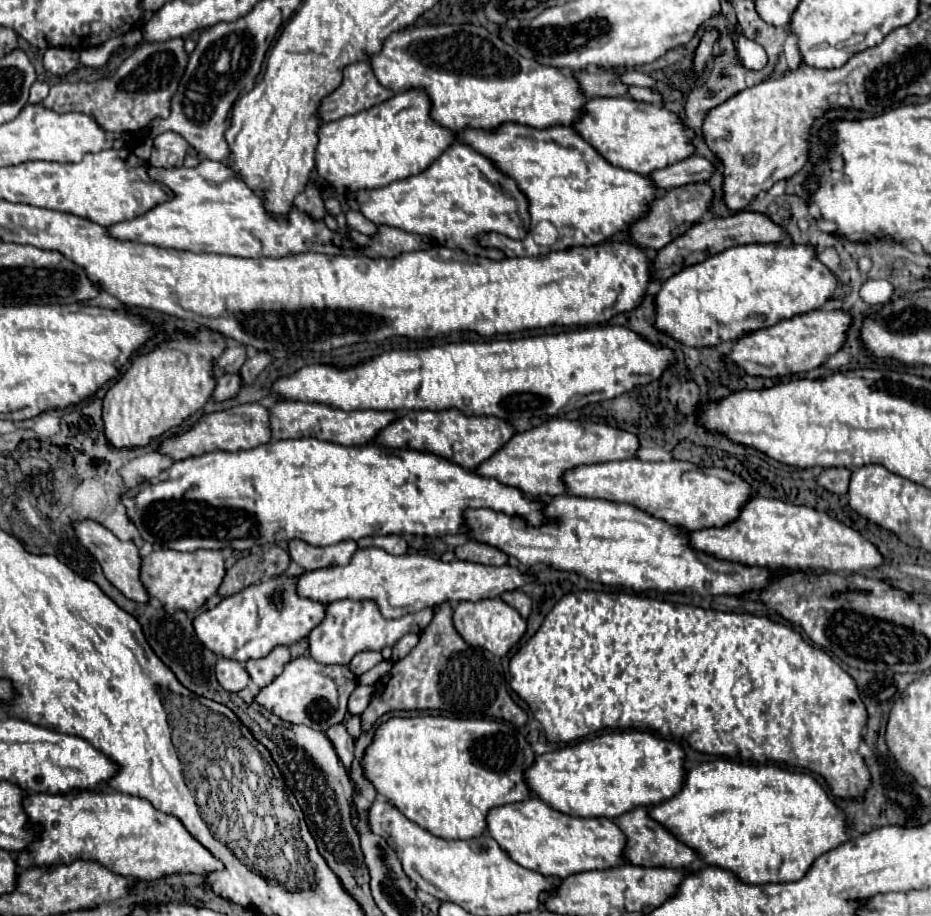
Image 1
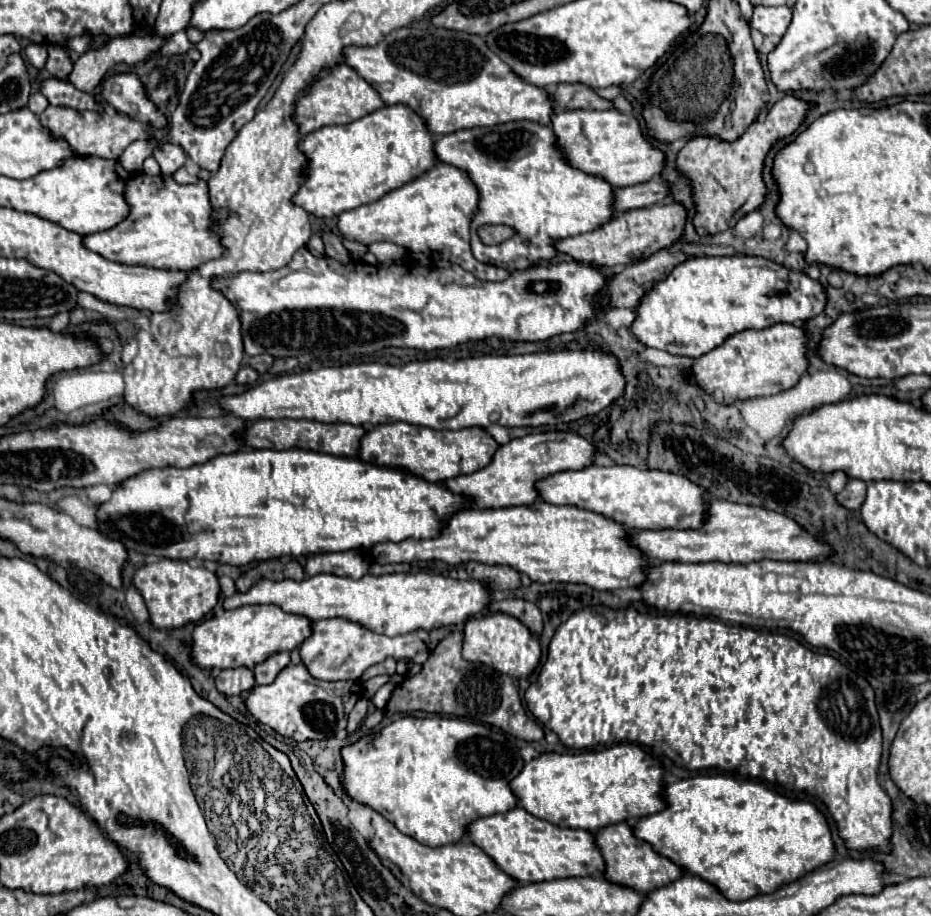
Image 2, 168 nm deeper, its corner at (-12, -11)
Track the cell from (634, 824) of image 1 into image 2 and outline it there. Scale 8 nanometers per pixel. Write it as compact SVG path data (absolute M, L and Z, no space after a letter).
M615 823L615 825L607 825L607 827L599 829L595 833L595 843L603 855L603 861L605 861L603 877L615 885L631 887L637 893L639 891L649 893L651 889L657 889L659 885L667 885L667 881L675 881L675 877L683 875L683 871L675 863L657 855L651 849L651 845L647 845L645 841L639 841L631 833L629 823Z

